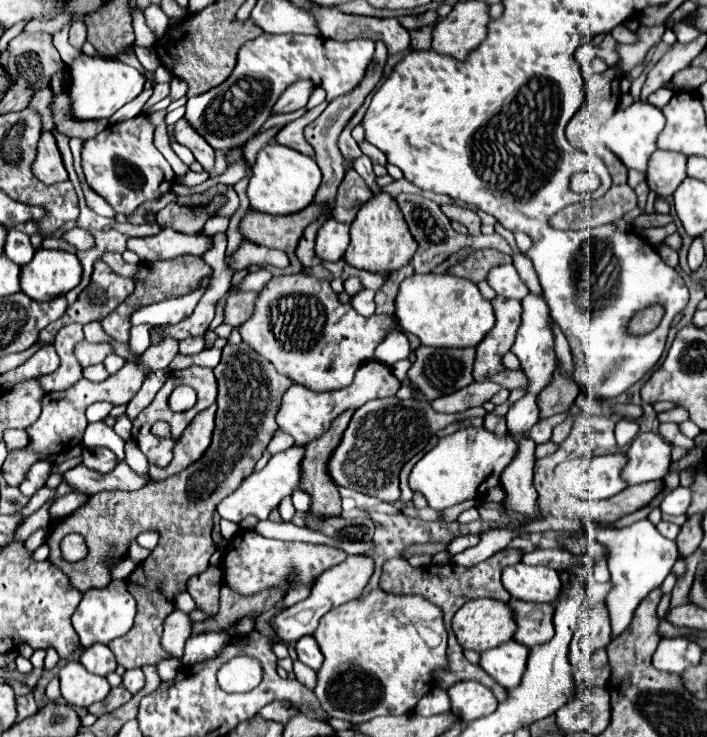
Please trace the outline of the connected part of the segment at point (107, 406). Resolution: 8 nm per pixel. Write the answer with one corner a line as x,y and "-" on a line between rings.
104,401
104,403
92,403
88,409
86,409
86,419
92,423
92,421
100,421
104,417
108,417
108,413
112,411
112,403

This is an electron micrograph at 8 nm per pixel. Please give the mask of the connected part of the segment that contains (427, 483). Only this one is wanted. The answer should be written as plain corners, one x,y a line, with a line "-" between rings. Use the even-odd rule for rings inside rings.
484,427
460,429
442,437
438,445
428,451
410,473
410,489
424,495
428,505
444,511
466,499
478,499
500,483
500,473
516,453
516,441
508,435
494,435

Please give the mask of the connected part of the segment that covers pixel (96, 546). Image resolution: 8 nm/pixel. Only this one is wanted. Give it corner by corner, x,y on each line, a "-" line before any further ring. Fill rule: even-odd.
240,343
240,345
234,345
234,347
224,347
222,361
216,365
214,375
218,379
216,429
214,429
212,445
208,447
208,451
206,451
206,455
202,459
192,463
186,471
182,471
182,473
178,473
174,477
168,477
166,481
148,483
148,485
144,485
144,489
138,489
138,491
132,491
132,493
100,491
100,493
92,495
84,507
80,507
72,515
68,515
68,517
64,517
60,521
54,521
54,523
48,523
50,521
48,519
50,503
46,503
42,509
32,513
14,533
14,539
24,543
32,533
36,533
38,529
46,529
50,525
48,537
46,537
46,545
50,547
48,561
52,561
56,567
60,567
62,573
68,575
70,583
78,591
86,593
86,589
98,589
98,587
104,587
110,581
110,565
114,565
120,555
128,553
130,543
138,537
140,531
144,531
144,529
158,529
160,531
160,541
158,541
156,549
150,553
150,557
144,563
140,563
136,567
132,577
128,577
128,581
126,581
130,593
134,595
134,599
138,603
134,625
124,637
118,637
116,641
112,641
108,645
112,649
112,653
116,655
116,661
120,665
124,665
126,669
144,667
144,665
156,665
156,661
170,657
160,645
160,635
162,635
162,623
164,623
166,615
174,609
174,595
186,589
186,579
188,577
198,575
198,573
202,573
208,567
208,561
210,561
212,553
216,551
214,541
210,537
210,533
212,533
212,513
214,513
216,505
226,495
236,491
238,485
254,471
256,461
262,457
266,445
270,443
272,435
278,429
274,417
276,417
276,413
280,409
282,395
292,385
290,377
284,377
282,373
276,373
276,367
268,359
264,359
260,353
252,351
246,343
-
68,533
82,533
86,537
86,545
88,545
86,559
82,559
78,563
68,563
68,561
64,561
60,557
60,541

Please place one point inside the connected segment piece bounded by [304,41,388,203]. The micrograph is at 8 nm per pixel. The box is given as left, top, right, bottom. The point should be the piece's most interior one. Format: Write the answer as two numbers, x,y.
323,133

